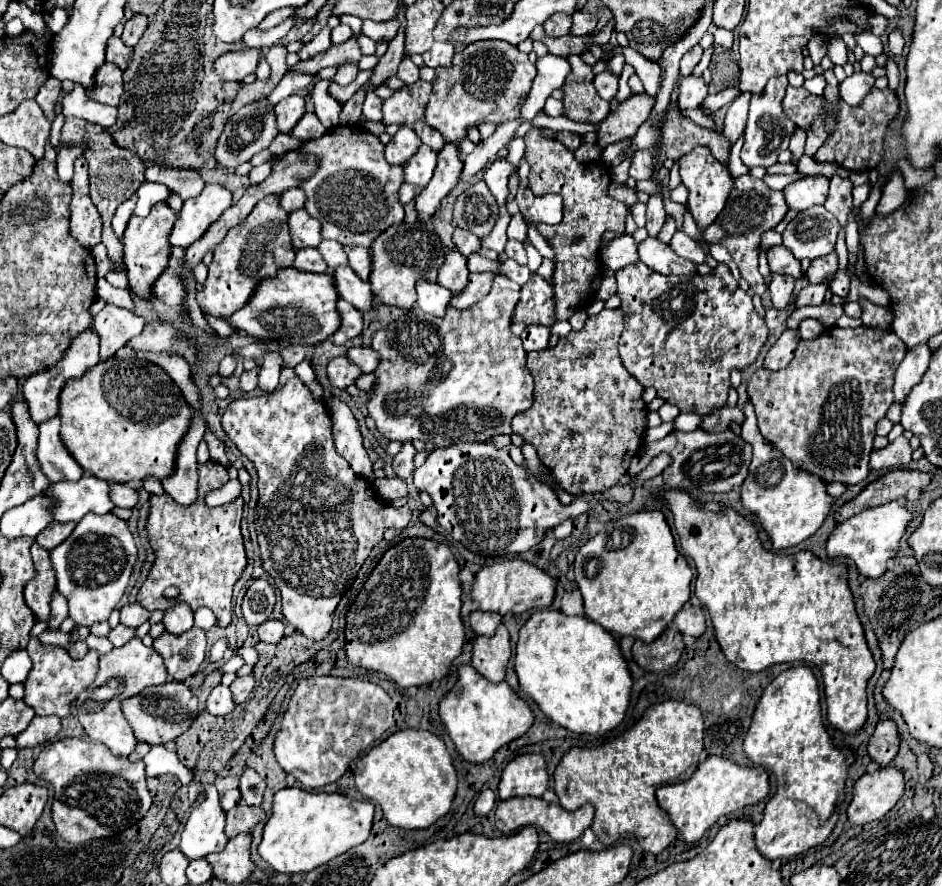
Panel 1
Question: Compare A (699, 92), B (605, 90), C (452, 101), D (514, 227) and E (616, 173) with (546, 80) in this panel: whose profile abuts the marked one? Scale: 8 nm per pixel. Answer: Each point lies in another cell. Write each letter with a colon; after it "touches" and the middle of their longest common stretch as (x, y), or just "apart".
A: apart
B: apart
C: touches (529, 90)
D: apart
E: apart

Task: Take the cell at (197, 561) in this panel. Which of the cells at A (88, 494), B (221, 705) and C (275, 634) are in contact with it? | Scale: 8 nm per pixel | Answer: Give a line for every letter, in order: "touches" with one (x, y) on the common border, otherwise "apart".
A: apart
B: apart
C: apart

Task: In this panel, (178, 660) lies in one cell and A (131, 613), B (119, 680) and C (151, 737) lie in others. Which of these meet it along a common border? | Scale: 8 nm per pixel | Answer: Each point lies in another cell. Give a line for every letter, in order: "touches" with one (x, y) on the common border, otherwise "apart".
A: apart
B: touches (162, 660)
C: touches (176, 679)

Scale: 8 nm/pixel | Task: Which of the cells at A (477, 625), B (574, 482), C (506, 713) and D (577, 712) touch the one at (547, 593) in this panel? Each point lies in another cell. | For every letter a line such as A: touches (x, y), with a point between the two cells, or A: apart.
A: touches (491, 611)
B: apart
C: apart
D: touches (540, 608)

